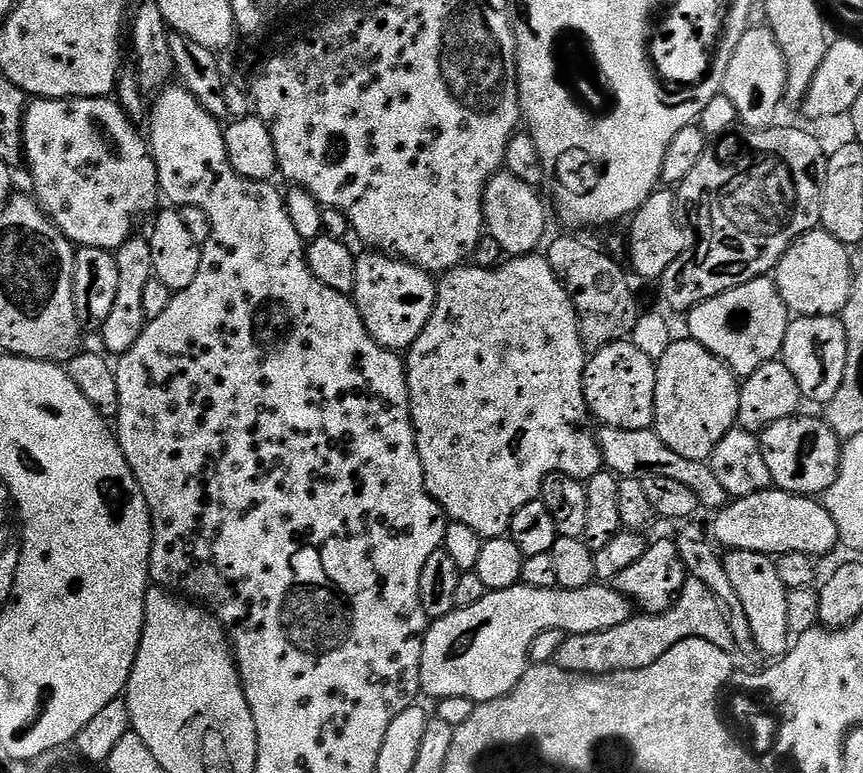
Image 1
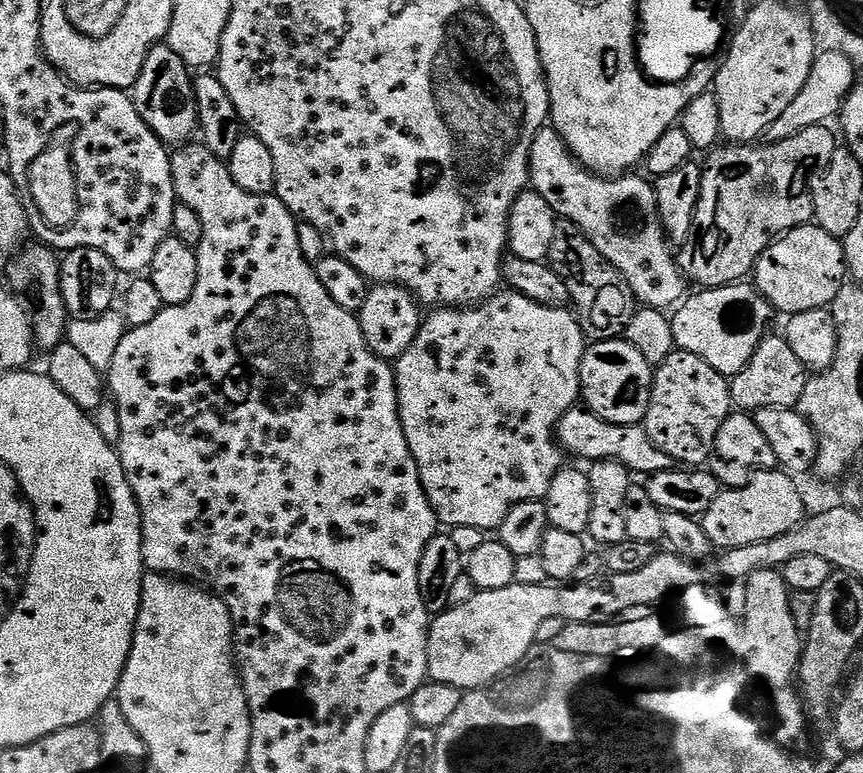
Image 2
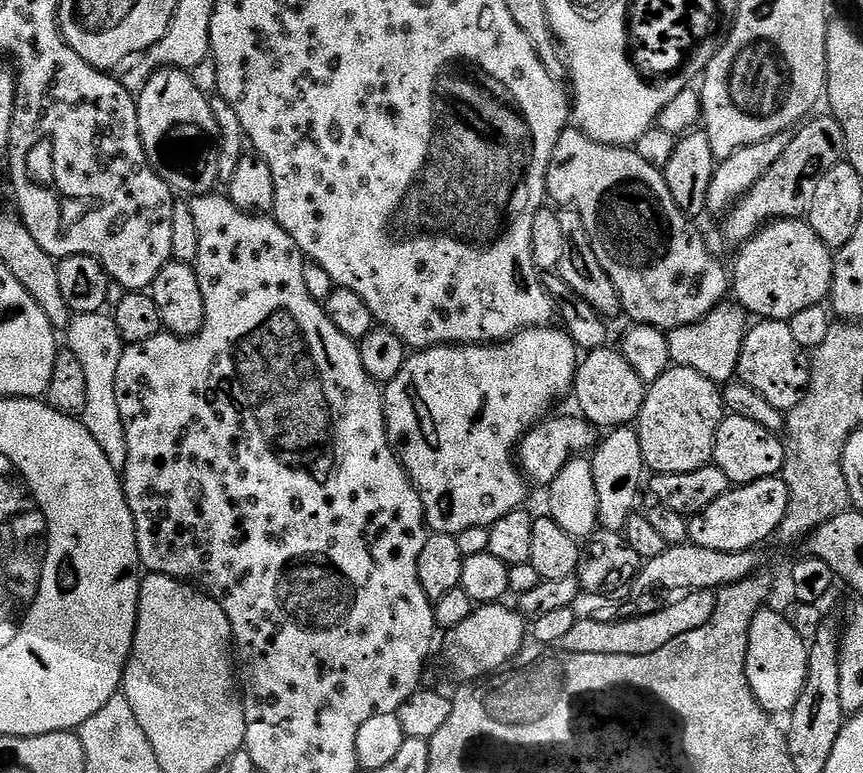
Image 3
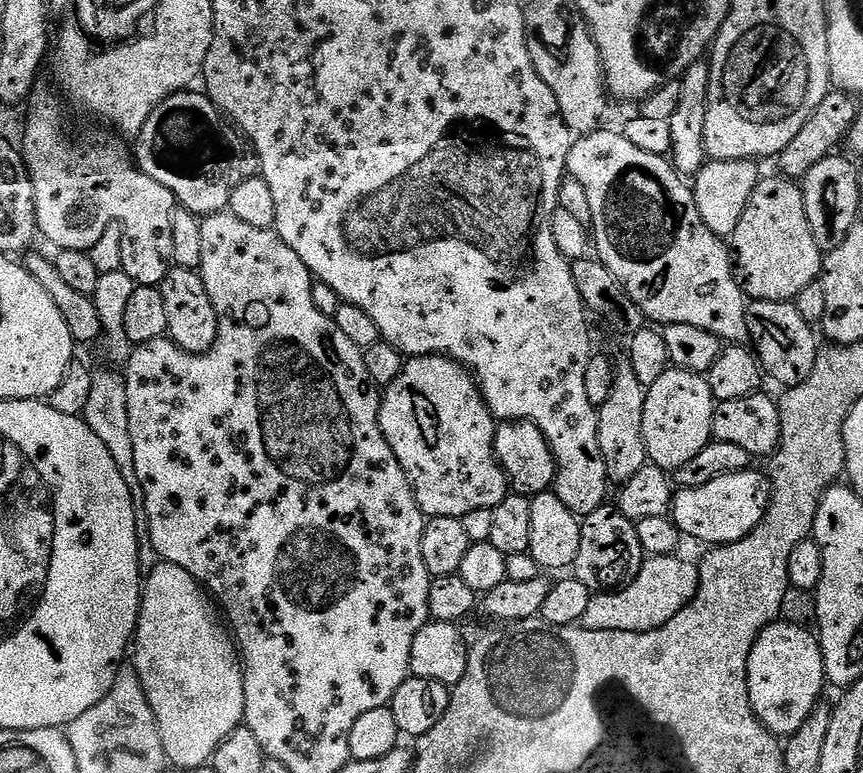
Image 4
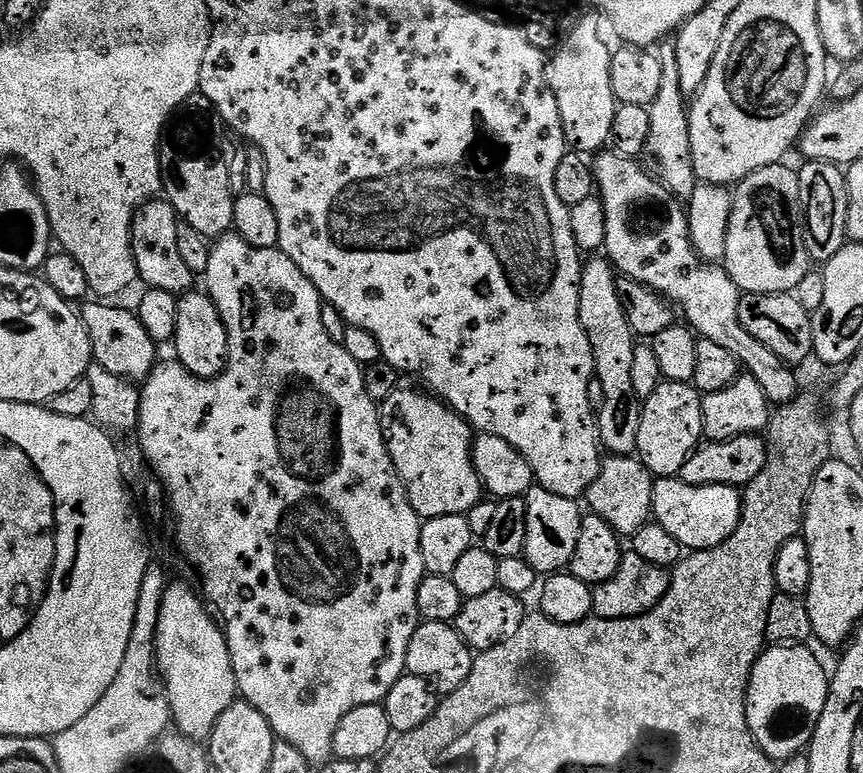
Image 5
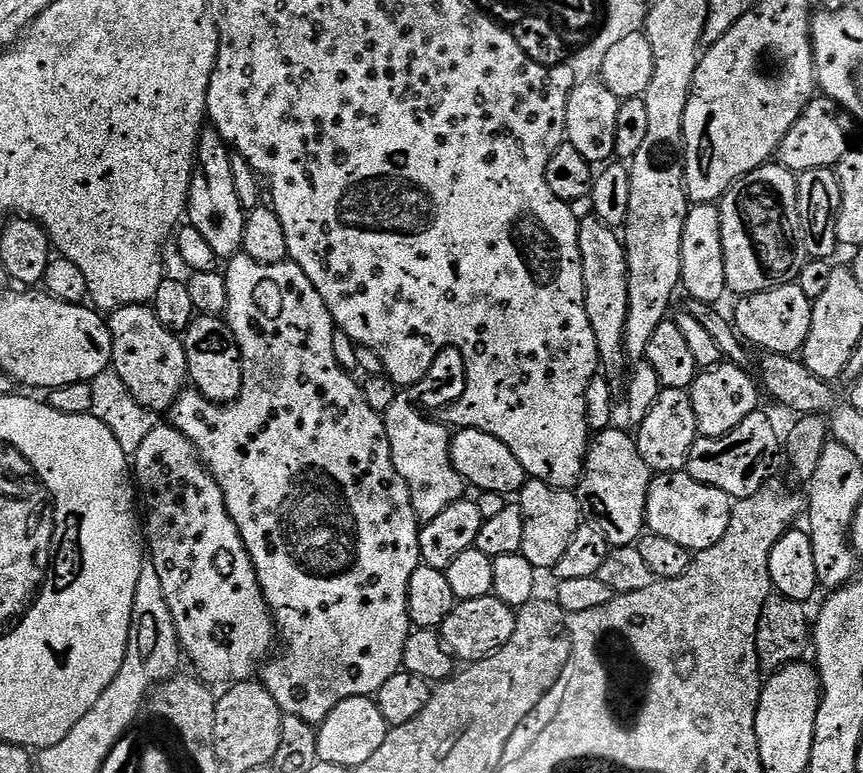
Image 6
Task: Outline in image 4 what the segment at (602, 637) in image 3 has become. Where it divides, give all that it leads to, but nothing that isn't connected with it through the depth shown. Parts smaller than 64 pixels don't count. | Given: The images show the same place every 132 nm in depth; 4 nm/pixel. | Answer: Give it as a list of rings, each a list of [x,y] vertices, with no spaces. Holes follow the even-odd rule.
[[[679,555],[663,557],[652,568],[645,562],[638,578],[630,582],[619,592],[593,594],[582,627],[586,630],[614,630],[615,632],[649,632],[652,628],[661,628],[674,614],[678,614],[696,596],[698,568],[688,560],[679,560]]]

